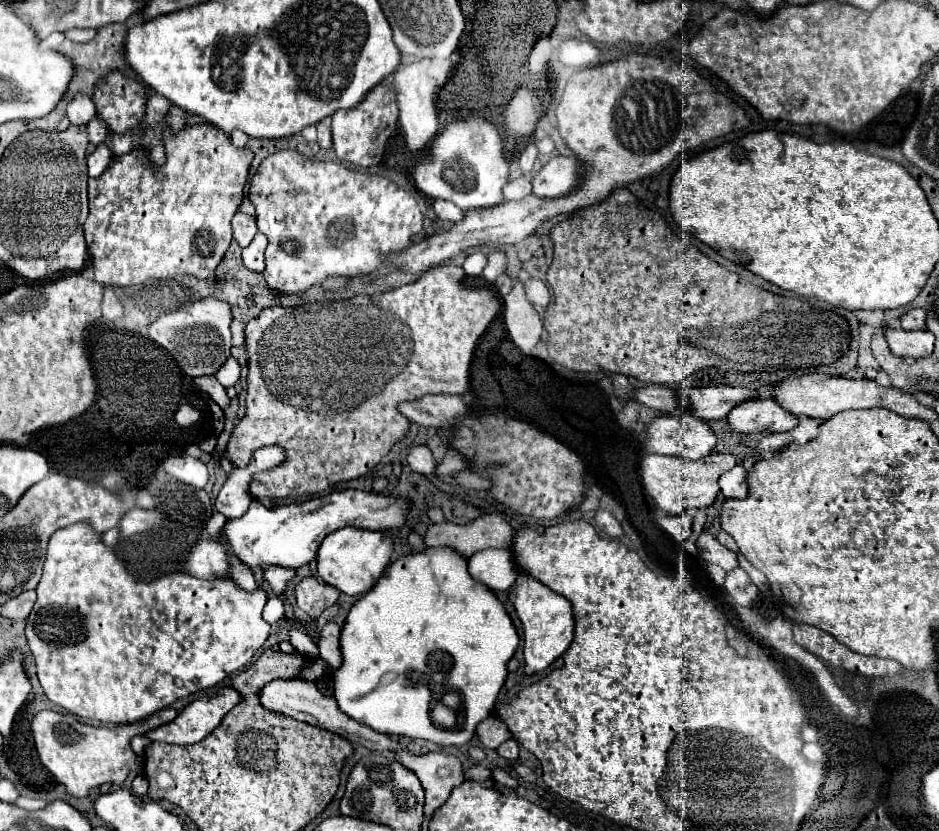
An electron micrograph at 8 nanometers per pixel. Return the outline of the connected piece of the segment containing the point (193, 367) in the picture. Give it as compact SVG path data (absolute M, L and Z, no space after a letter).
M199 299L187 309L167 311L157 315L153 323L143 331L145 337L171 353L175 363L189 377L213 375L229 357L231 351L231 307L221 299Z

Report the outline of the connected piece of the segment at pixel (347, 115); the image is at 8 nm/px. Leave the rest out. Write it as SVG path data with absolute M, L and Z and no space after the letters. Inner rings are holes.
M389 83L375 85L363 101L353 109L341 109L333 115L333 149L343 163L357 167L371 167L383 159L387 139L395 135L398 128L399 108L393 87Z

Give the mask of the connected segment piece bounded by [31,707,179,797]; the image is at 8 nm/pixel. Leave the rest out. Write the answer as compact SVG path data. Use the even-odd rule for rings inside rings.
M167 707L161 713L155 713L147 721L137 721L137 725L119 725L119 727L93 727L79 723L73 715L57 711L41 711L33 717L31 731L41 763L53 773L53 777L67 787L75 797L87 797L89 789L103 783L121 785L131 771L137 771L137 755L131 749L131 739L139 733L147 733L155 727L171 723L179 715L177 709Z

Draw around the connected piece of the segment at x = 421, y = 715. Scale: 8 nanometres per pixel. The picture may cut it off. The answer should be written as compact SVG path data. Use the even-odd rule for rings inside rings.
M427 547L419 553L411 553L411 555L403 555L399 557L395 563L391 563L385 573L379 577L379 581L371 587L371 591L367 591L349 611L347 621L343 625L341 631L341 653L343 653L343 665L335 671L335 699L339 703L339 709L343 713L347 713L351 719L379 731L385 735L403 735L403 737L411 737L411 739L427 739L439 745L465 745L473 733L477 723L481 723L495 705L497 693L505 683L507 677L507 661L513 657L515 649L519 645L519 635L517 629L511 621L511 617L507 615L503 603L497 599L497 595L483 583L477 583L471 573L467 571L467 559L461 557L461 553L457 553L455 549L449 547ZM431 685L441 687L445 691L459 691L463 697L463 705L465 705L465 727L463 729L441 729L433 723L431 719Z

